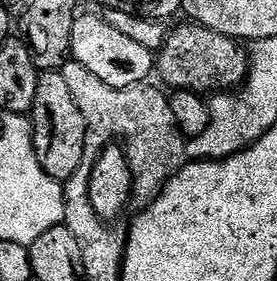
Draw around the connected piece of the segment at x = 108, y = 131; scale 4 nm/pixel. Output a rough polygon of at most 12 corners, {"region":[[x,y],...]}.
{"region":[[60,73],[88,154],[124,144],[142,204],[187,162],[166,92]]}

